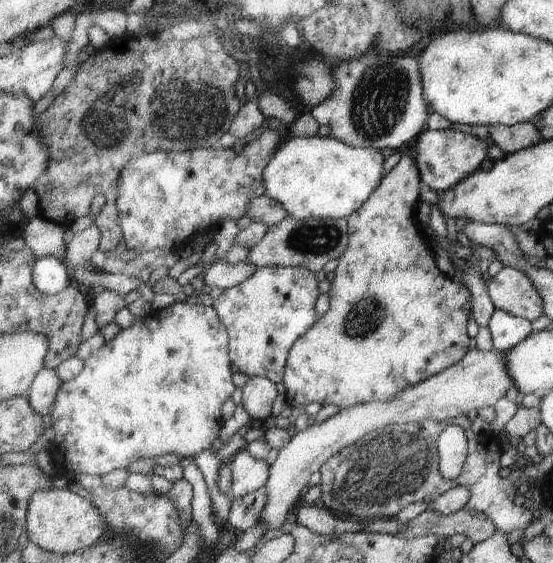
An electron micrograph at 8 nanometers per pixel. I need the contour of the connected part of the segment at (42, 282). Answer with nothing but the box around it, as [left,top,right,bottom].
[34,256,74,296]

